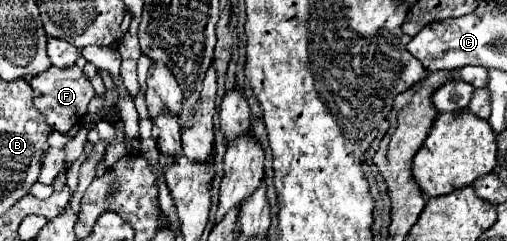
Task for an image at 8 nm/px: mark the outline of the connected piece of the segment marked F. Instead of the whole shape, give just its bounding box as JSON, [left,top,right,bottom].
[30,67,94,133]

